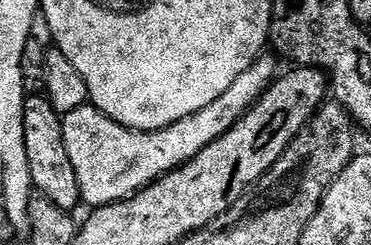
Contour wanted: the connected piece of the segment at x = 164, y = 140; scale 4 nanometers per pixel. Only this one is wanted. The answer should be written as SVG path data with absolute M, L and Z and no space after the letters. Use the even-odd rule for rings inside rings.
M261 56L234 80L234 84L230 84L230 88L226 88L226 92L222 92L222 96L218 96L218 100L214 100L214 104L206 104L206 108L178 120L173 126L151 132L120 126L91 104L63 115L64 143L70 164L74 166L74 176L78 176L81 203L95 208L120 202L171 170L185 166L202 152L202 148L210 148L214 140L230 132L230 128L234 128L234 124L238 124L245 112L267 92L277 74L278 69L268 56Z

